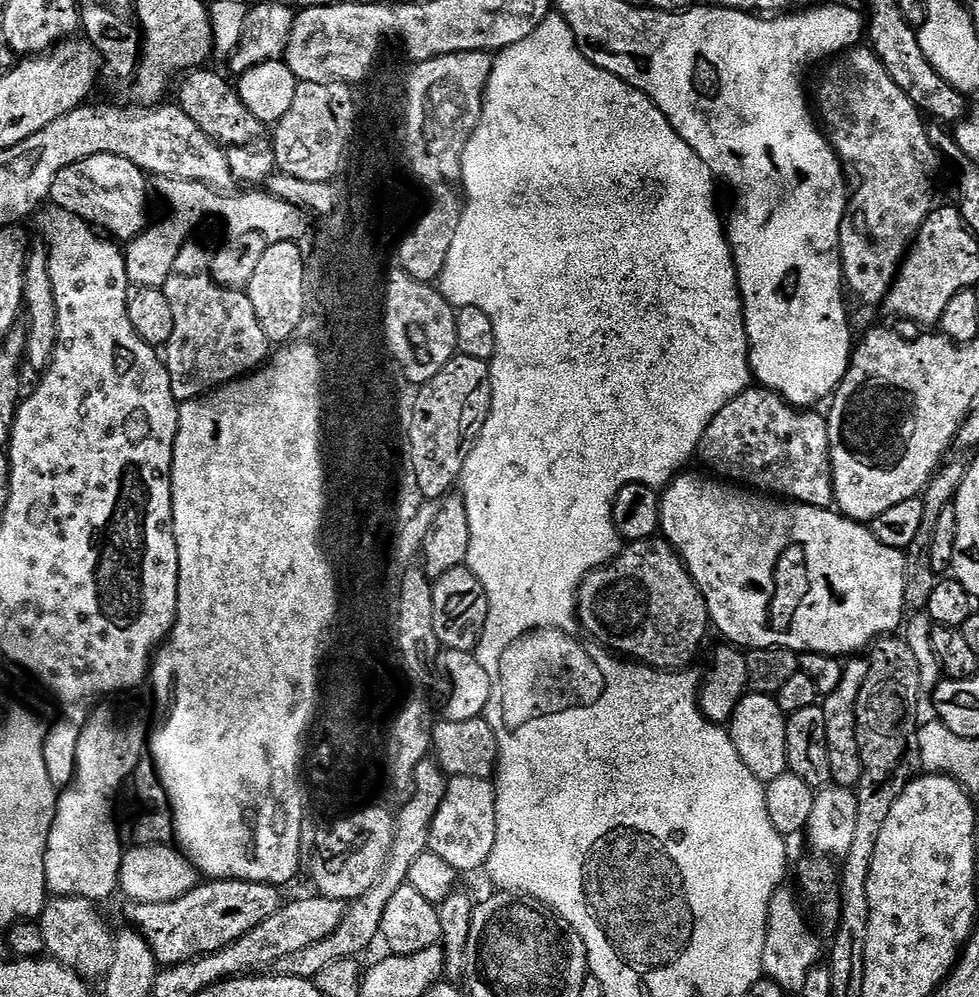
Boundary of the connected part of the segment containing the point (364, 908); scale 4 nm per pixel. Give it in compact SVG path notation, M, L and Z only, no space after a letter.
M427 758L421 761L420 765L412 772L411 784L412 797L401 806L400 812L398 808L395 813L396 837L392 852L382 870L382 878L370 890L366 890L366 894L362 894L362 898L353 900L347 905L342 922L338 926L338 930L334 930L334 934L330 934L314 946L305 946L304 949L276 961L275 975L315 981L316 976L322 974L322 970L328 969L332 963L359 957L361 955L359 952L366 951L375 940L381 939L380 927L382 926L382 917L386 914L386 905L389 904L390 898L394 898L398 889L408 883L410 866L414 866L414 861L423 852L429 851L428 839L432 833L434 814L438 814L438 806L444 797L446 777L440 771L440 766L435 759Z

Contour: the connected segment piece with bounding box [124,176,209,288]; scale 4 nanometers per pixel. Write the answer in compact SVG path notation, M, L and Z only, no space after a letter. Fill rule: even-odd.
M165 176L155 181L154 188L160 191L164 199L164 217L160 221L145 228L141 236L127 245L124 261L128 270L129 285L154 286L163 288L174 260L182 250L184 244L189 243L192 227L208 212L208 196L202 182L186 182L185 180L171 180Z

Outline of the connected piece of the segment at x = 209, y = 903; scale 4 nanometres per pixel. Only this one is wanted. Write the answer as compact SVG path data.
M208 880L197 883L194 890L174 898L174 902L157 904L129 903L128 920L133 929L141 932L156 955L157 965L181 964L197 960L211 952L238 942L242 934L250 934L254 926L262 926L270 914L282 907L281 889L275 884L249 880Z

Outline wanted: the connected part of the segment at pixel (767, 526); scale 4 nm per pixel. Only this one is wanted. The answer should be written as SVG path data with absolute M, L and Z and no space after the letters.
M677 475L667 481L668 489L663 489L660 498L660 532L679 552L688 567L688 572L694 582L702 590L708 603L708 619L718 631L724 635L723 639L733 646L744 650L753 648L789 648L797 654L816 652L818 655L835 658L848 658L853 654L860 654L869 646L876 643L882 636L895 633L905 623L906 607L903 598L903 566L905 553L899 548L882 546L867 523L849 520L841 516L839 511L826 508L815 508L795 502L781 502L776 498L769 498L764 494L753 494L740 486L733 486L719 479L707 480L704 476Z

